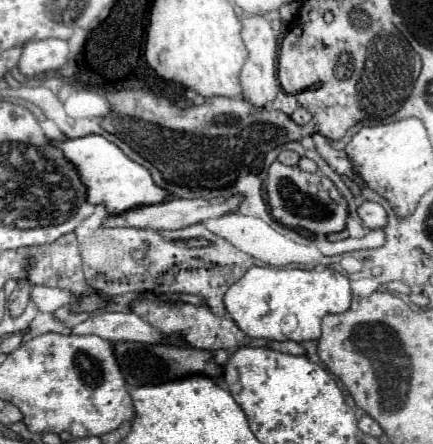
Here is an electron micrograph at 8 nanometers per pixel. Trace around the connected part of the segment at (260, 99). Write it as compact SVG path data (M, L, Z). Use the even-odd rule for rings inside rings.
M245 16L243 20L243 40L247 44L249 50L249 58L241 70L241 88L243 88L243 98L255 106L255 108L263 108L269 102L275 100L275 96L279 94L281 86L277 80L277 50L279 50L279 38L273 32L271 24L267 18L263 16Z

